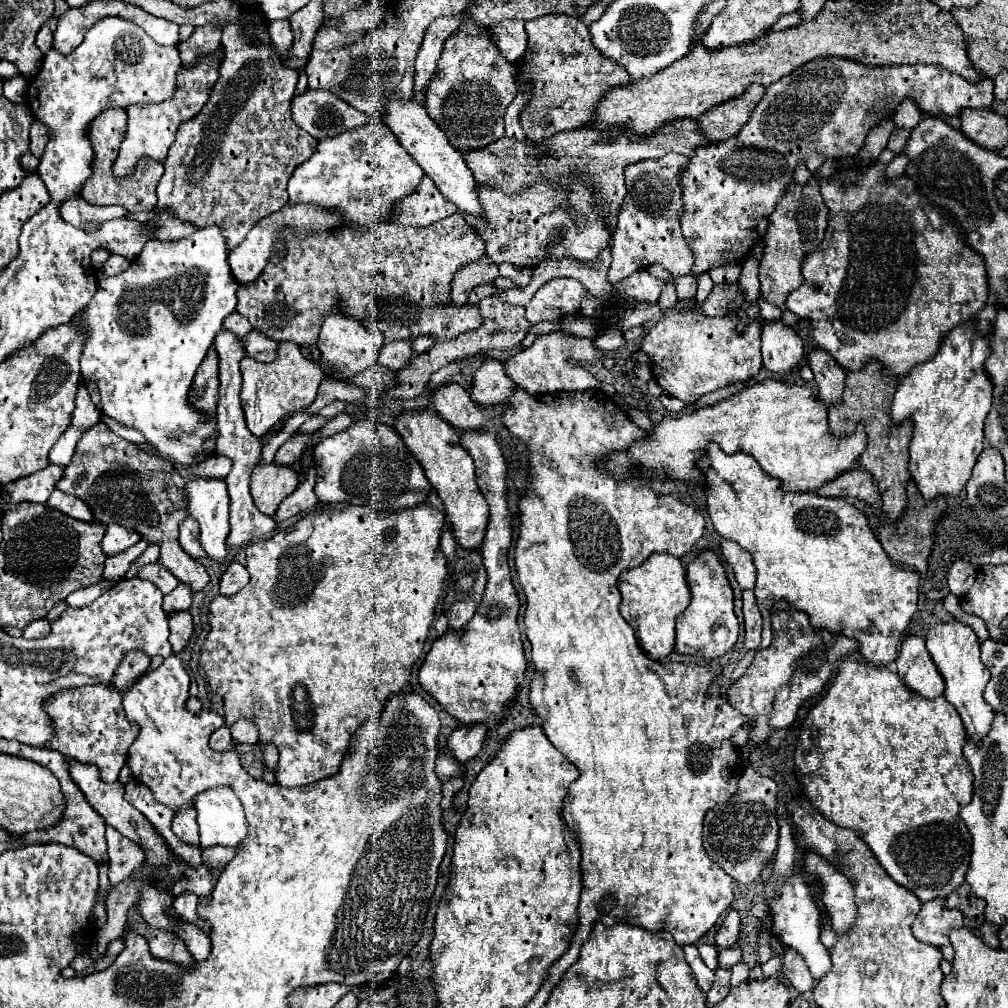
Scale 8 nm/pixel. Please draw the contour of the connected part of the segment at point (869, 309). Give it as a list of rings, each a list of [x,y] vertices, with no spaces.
[[[875,162],[873,166],[867,166],[863,170],[857,170],[857,168],[853,168],[853,170],[839,170],[835,176],[821,180],[819,186],[821,186],[821,196],[823,196],[825,204],[829,204],[829,226],[827,226],[825,240],[823,240],[825,254],[821,254],[821,248],[819,248],[811,256],[807,256],[807,260],[803,264],[803,278],[805,278],[805,282],[803,282],[803,286],[799,286],[797,290],[793,290],[787,296],[785,306],[791,312],[795,312],[801,320],[809,322],[809,332],[811,332],[813,342],[819,348],[827,350],[831,356],[835,356],[835,360],[845,370],[859,370],[869,358],[879,358],[885,364],[885,368],[887,368],[885,374],[887,376],[897,376],[901,380],[903,376],[907,376],[907,372],[915,364],[929,360],[939,350],[939,344],[941,344],[943,336],[951,328],[975,318],[981,312],[981,308],[983,308],[983,304],[985,304],[985,300],[989,296],[983,258],[977,252],[973,252],[965,244],[965,240],[961,240],[957,224],[951,222],[949,218],[945,218],[945,210],[933,206],[923,194],[919,194],[919,188],[907,176],[901,176],[895,182],[889,182],[885,178],[885,164],[881,164],[881,162]]]

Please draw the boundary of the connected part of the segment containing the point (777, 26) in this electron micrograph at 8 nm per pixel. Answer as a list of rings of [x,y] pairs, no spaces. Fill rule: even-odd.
[[[795,11],[791,14],[781,16],[769,31],[781,31],[786,28],[796,26],[801,22],[801,13],[799,11]]]

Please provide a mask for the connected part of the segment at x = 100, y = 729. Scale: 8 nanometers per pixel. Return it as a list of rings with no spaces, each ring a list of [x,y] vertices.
[[[109,684],[59,690],[43,704],[43,710],[49,714],[55,730],[55,740],[49,740],[45,748],[57,750],[67,760],[77,760],[81,764],[95,764],[105,782],[115,782],[119,770],[127,762],[129,746],[139,734],[139,726],[127,720],[121,698],[123,694]]]

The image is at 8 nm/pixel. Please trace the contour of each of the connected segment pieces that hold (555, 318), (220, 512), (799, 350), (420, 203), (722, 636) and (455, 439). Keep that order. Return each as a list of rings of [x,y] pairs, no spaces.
[[[555,278],[535,292],[533,300],[527,304],[527,320],[531,324],[559,322],[565,314],[579,310],[583,296],[585,288],[577,280]]]
[[[193,478],[185,482],[187,492],[187,504],[189,504],[189,516],[195,516],[201,524],[201,548],[205,550],[207,558],[215,562],[225,562],[227,558],[227,536],[229,536],[229,494],[225,480],[209,480],[209,478]]]
[[[763,322],[763,366],[773,374],[787,376],[803,360],[803,342],[793,328],[779,322]]]
[[[425,176],[411,196],[393,204],[391,222],[403,226],[429,226],[451,216],[453,212],[457,212],[455,204],[451,204],[433,180]]]
[[[703,550],[687,566],[687,582],[691,586],[691,604],[677,618],[677,644],[675,652],[689,656],[703,656],[705,660],[715,660],[725,656],[737,642],[739,620],[733,612],[733,590],[729,586],[725,568],[721,560],[711,552]]]
[[[433,410],[401,414],[395,422],[395,428],[403,436],[411,454],[423,466],[431,486],[437,490],[437,496],[445,506],[445,518],[451,524],[451,532],[457,544],[465,550],[479,550],[489,522],[489,506],[477,488],[473,460],[459,444],[459,432],[451,424],[441,420],[441,416],[435,414]]]

